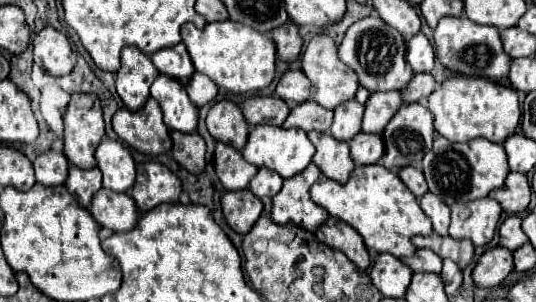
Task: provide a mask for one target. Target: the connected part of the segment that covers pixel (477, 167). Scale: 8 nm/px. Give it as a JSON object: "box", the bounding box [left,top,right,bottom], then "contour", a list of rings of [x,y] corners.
{"box":[423,137,509,205],"contour":[[[435,137],[433,147],[423,157],[423,175],[427,179],[429,191],[435,193],[445,205],[469,203],[487,197],[493,189],[499,189],[509,175],[509,165],[505,149],[499,143],[485,139],[473,139],[467,143],[453,143],[445,137]]]}

